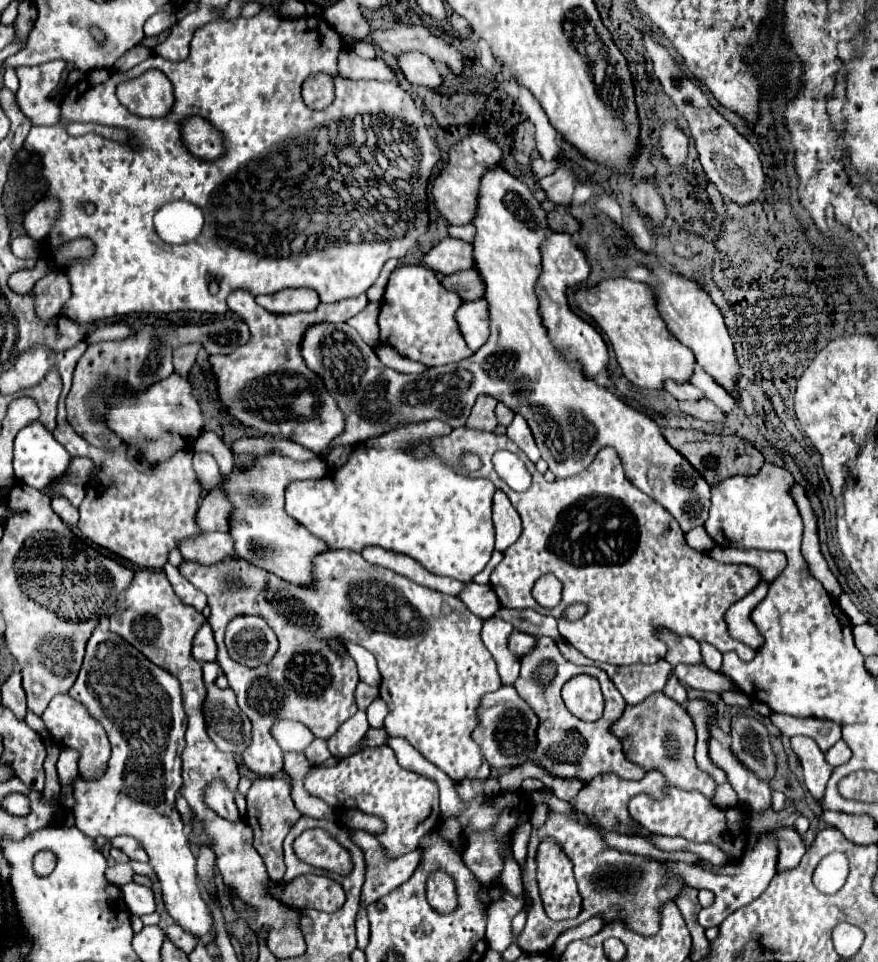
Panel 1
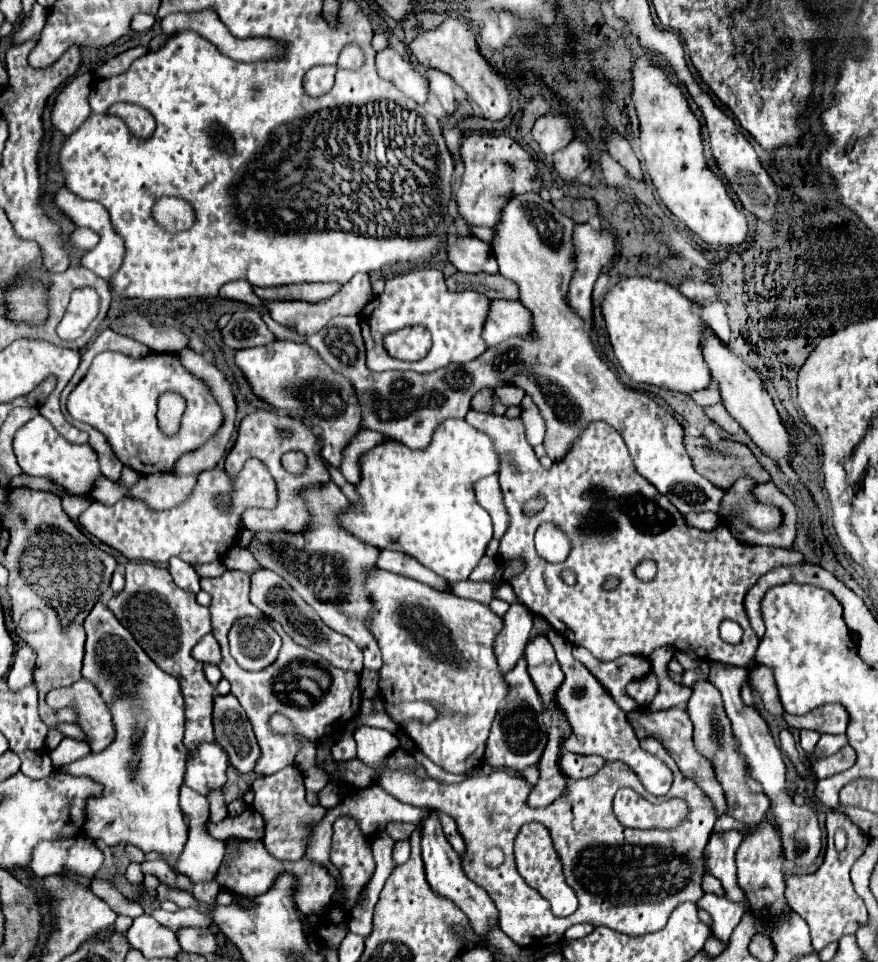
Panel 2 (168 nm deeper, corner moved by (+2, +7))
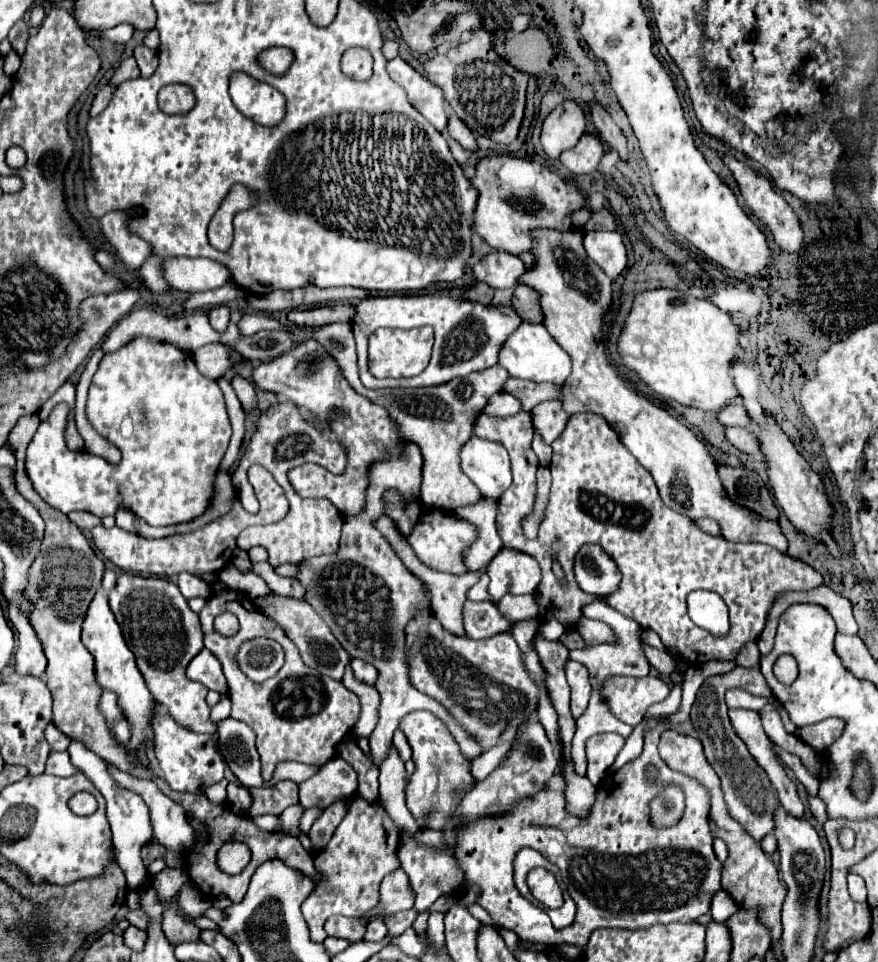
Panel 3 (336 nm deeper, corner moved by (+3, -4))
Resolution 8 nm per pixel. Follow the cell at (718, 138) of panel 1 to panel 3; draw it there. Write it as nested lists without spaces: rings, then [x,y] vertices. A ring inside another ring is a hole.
[[[726,155],[724,157],[724,163],[728,165],[728,169],[734,173],[736,181],[738,181],[738,187],[740,187],[740,193],[746,201],[746,205],[752,209],[752,213],[760,219],[760,223],[774,235],[774,241],[776,245],[782,249],[782,251],[788,251],[788,253],[798,253],[800,247],[802,247],[802,239],[804,239],[804,233],[802,233],[802,227],[800,227],[800,221],[796,217],[796,213],[792,211],[792,207],[782,199],[782,195],[778,191],[772,189],[770,181],[764,177],[764,175],[758,175],[754,173],[750,167],[746,167],[744,163],[738,163],[734,157]]]

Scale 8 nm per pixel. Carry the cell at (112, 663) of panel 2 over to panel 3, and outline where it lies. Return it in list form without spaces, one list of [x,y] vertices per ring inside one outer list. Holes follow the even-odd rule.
[[[102,589],[96,591],[96,595],[94,595],[94,599],[92,599],[92,603],[90,603],[88,611],[86,611],[86,619],[84,619],[84,625],[82,625],[82,643],[94,655],[98,683],[104,689],[114,691],[118,695],[118,705],[120,705],[120,709],[124,711],[124,715],[128,717],[128,721],[132,725],[132,739],[128,743],[128,751],[140,763],[148,765],[150,759],[152,759],[152,751],[150,751],[150,745],[148,745],[146,729],[150,725],[150,715],[154,713],[156,701],[150,695],[150,691],[146,687],[146,681],[142,679],[142,673],[136,667],[134,653],[126,647],[126,641],[122,637],[120,625],[116,623],[114,613],[108,607],[108,597],[106,597],[106,593]]]

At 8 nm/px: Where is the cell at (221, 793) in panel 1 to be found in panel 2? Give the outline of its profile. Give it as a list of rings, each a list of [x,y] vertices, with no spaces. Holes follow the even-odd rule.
[[[201,744],[197,754],[187,758],[185,784],[203,796],[209,796],[213,790],[221,790],[227,784],[227,766],[227,754],[219,744]]]

